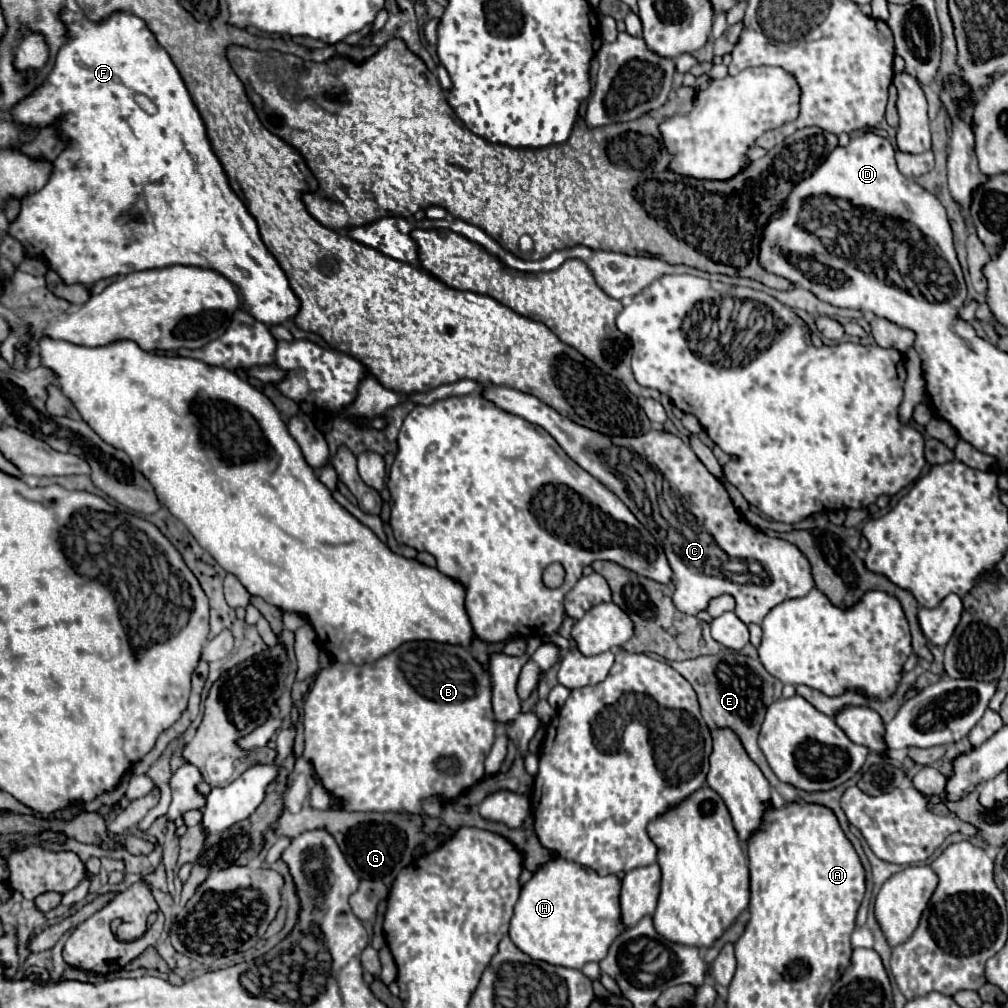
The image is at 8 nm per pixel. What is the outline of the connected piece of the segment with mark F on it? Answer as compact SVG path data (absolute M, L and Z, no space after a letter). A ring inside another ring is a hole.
M65 9L61 13L61 19L67 23L69 37L71 37L69 43L65 43L59 49L57 59L55 59L55 67L49 73L49 79L31 97L17 103L15 109L11 111L11 115L23 125L45 127L49 123L59 123L59 135L69 139L71 145L55 159L53 173L49 175L49 181L45 183L45 187L21 201L21 211L19 211L17 219L9 225L9 235L23 245L23 249L27 251L29 257L33 257L33 255L43 257L49 263L49 267L55 273L59 273L59 277L69 285L71 283L83 283L83 285L91 287L99 279L107 279L107 277L115 277L115 275L129 275L129 273L135 273L135 271L149 271L149 269L165 269L165 267L173 267L173 265L193 265L193 267L213 269L213 271L225 275L235 285L239 285L239 291L245 299L245 305L251 307L251 315L257 321L263 321L265 325L277 325L277 323L283 323L287 319L293 319L293 315L299 311L299 299L295 297L293 289L289 287L289 281L287 281L285 273L281 271L279 263L275 261L275 257L267 251L265 243L261 241L255 219L249 215L243 201L229 187L227 175L225 175L219 159L215 157L215 153L209 145L203 119L201 119L197 107L193 105L193 101L189 101L189 91L187 91L177 67L173 65L169 53L157 43L155 35L147 29L145 21L131 15L131 13L115 13L103 23L91 23L91 21L81 21L81 17L73 11L69 11L69 9ZM137 93L149 97L155 103L155 107L157 107L155 115L149 115L139 107L139 103L135 101Z

